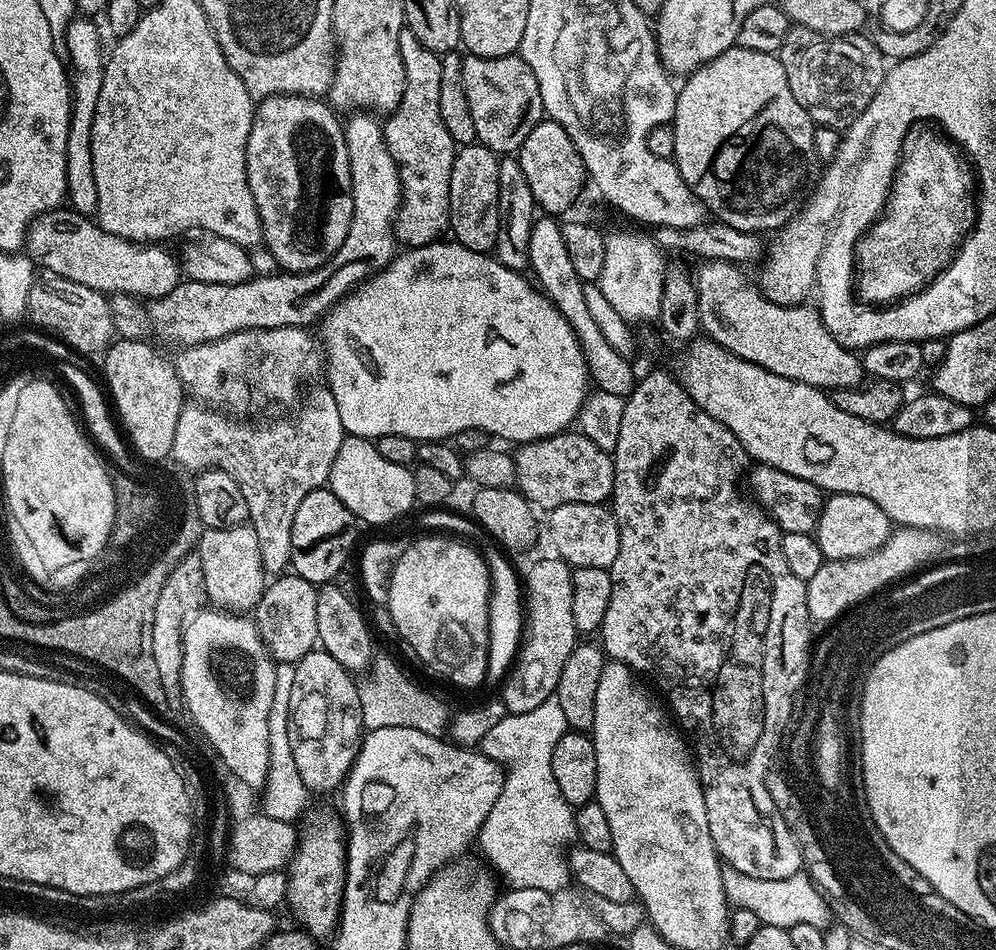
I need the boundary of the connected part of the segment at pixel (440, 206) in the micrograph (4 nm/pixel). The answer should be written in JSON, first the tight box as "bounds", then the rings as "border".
{"bounds":[383,26,458,249],"border":[[[406,26],[400,31],[398,50],[402,54],[402,70],[404,71],[404,89],[402,102],[383,121],[384,141],[400,172],[400,208],[396,212],[396,239],[405,249],[421,248],[427,244],[437,243],[440,236],[449,231],[450,218],[450,170],[454,166],[458,145],[450,138],[450,130],[446,130],[446,122],[442,122],[442,110],[438,110],[438,94],[442,91],[441,57],[431,52]]]}

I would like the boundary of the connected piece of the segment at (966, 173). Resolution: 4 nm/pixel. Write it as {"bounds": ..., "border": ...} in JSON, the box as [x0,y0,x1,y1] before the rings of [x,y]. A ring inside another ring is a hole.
{"bounds":[855,127,978,306],"border":[[[935,127],[909,128],[904,135],[904,141],[900,143],[900,164],[896,167],[896,175],[893,176],[892,186],[888,189],[888,201],[884,204],[884,211],[872,223],[872,227],[856,241],[855,295],[863,303],[887,306],[901,298],[911,297],[912,293],[931,284],[952,263],[952,257],[956,255],[960,245],[972,231],[976,222],[977,207],[978,181],[973,169],[958,151],[957,145],[951,139],[941,135]]]}

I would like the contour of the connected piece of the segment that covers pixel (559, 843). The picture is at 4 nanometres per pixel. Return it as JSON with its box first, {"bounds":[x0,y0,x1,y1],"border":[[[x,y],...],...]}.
{"bounds":[478,695,576,894],"border":[[[556,695],[546,698],[526,714],[504,715],[486,730],[479,751],[497,764],[507,765],[502,794],[486,814],[486,822],[478,837],[478,848],[484,851],[487,867],[509,889],[534,887],[551,894],[570,884],[566,849],[576,840],[576,818],[572,805],[562,798],[558,782],[554,782],[552,755],[562,734],[569,731],[562,705]]]}

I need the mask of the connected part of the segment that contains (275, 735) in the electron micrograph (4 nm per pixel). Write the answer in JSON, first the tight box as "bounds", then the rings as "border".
{"bounds":[262,663,310,824],"border":[[[277,663],[274,674],[274,703],[270,705],[270,766],[266,774],[266,782],[262,789],[264,795],[263,815],[278,818],[291,824],[305,815],[304,807],[308,804],[310,793],[302,782],[302,774],[298,774],[298,766],[294,763],[294,754],[290,750],[290,690],[294,690],[295,663]]]}

